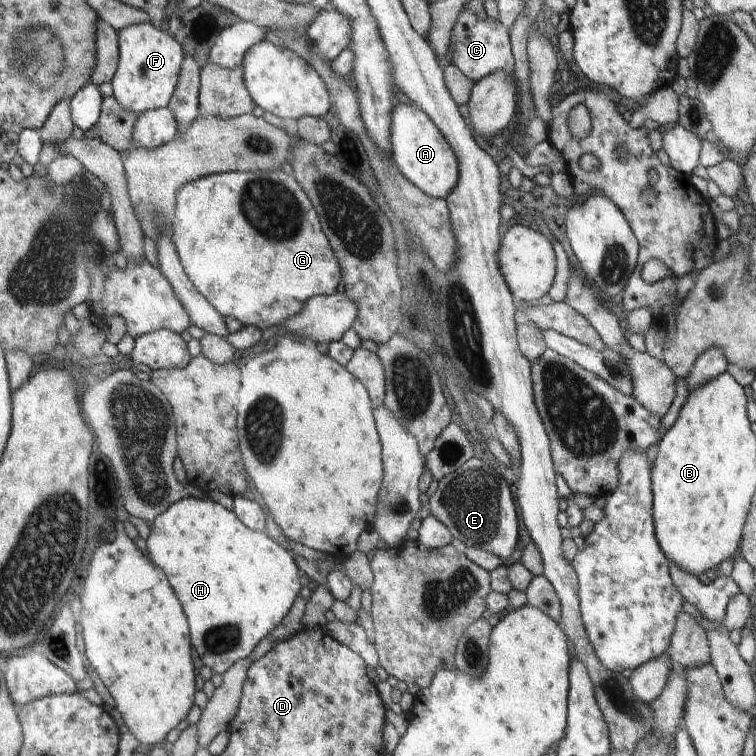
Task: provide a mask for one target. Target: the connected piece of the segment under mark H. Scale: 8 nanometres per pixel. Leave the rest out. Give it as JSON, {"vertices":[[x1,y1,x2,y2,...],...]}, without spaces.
{"vertices":[[186,497,169,506,153,520,143,550,165,572,187,616,192,646,203,664,216,674,223,675,234,663,250,657,262,638,282,622,302,588,301,571,288,549,264,532,250,530,234,511,212,499]]}

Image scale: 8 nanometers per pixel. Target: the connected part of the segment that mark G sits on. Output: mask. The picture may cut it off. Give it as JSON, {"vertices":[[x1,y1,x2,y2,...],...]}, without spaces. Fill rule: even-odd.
{"vertices":[[282,169,277,171,254,171,251,173,218,173,186,183,177,189,177,203,173,223,171,224,171,234,180,262,196,290,210,302,220,316,224,318,232,316,238,322,242,322,243,326,251,325,263,331,270,328,270,326,281,324,290,315,300,312,302,305,310,298,336,293,338,284,342,282,340,265,334,254,332,254,332,248,330,248,326,236,322,234,318,214,314,212,314,205,293,175,287,174]]}

